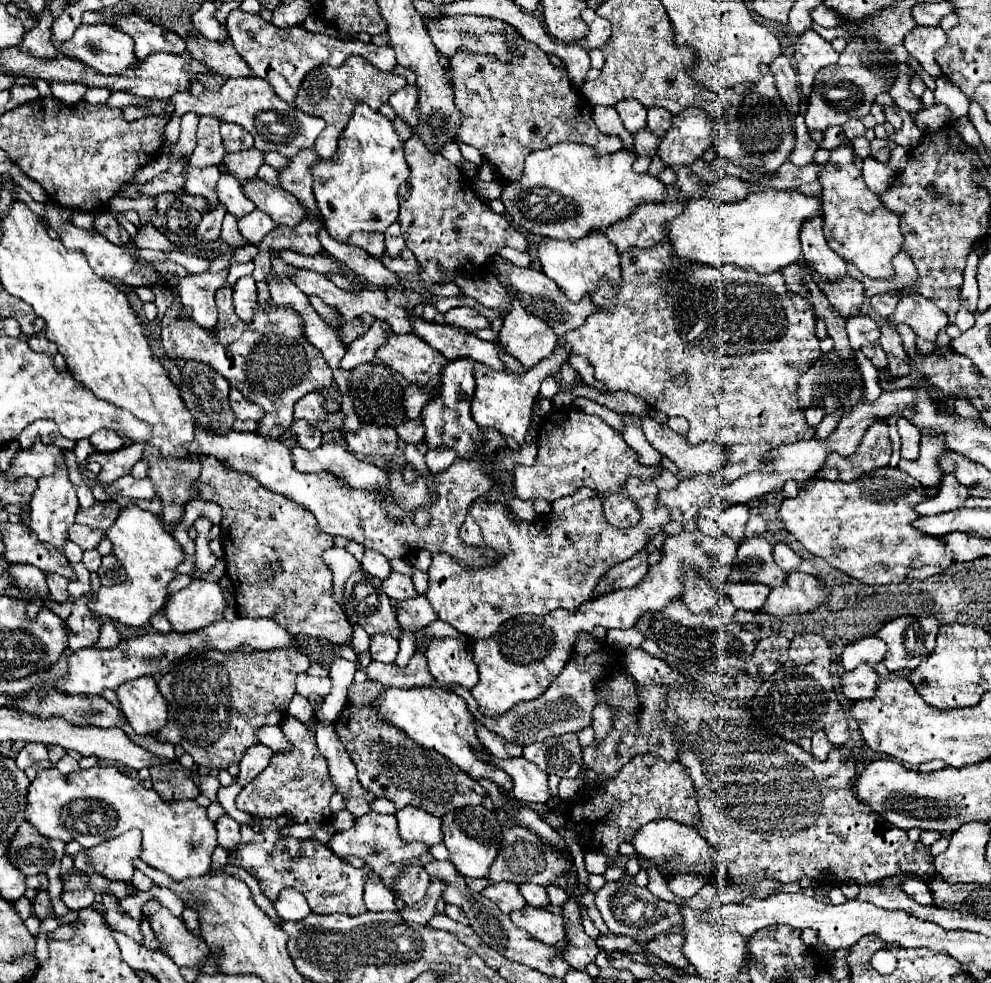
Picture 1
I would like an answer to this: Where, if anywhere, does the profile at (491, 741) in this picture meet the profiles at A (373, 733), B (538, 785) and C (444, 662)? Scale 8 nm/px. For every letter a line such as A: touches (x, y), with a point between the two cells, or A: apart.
A: apart
B: touches (505, 758)
C: apart

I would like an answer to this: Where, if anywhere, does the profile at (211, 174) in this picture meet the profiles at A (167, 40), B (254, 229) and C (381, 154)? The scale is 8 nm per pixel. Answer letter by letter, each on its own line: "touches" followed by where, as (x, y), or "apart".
A: apart
B: apart
C: apart

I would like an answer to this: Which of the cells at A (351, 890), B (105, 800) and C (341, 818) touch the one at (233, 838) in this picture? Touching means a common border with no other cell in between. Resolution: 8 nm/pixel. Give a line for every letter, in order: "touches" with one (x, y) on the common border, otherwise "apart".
A: touches (240, 838)
B: touches (217, 834)
C: apart

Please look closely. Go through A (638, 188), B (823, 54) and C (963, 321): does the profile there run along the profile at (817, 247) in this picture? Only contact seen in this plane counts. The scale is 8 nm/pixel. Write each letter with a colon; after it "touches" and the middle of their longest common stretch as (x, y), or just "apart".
A: apart
B: apart
C: apart

